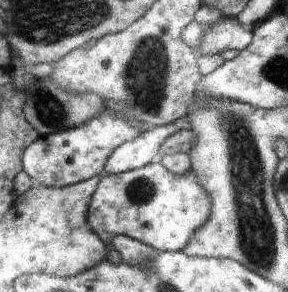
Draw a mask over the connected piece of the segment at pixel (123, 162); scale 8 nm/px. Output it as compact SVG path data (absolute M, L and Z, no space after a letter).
M186 117L174 124L157 126L151 131L141 132L136 138L122 143L118 148L114 149L113 155L107 160L102 175L120 174L150 164L157 159L166 137L185 127Z

